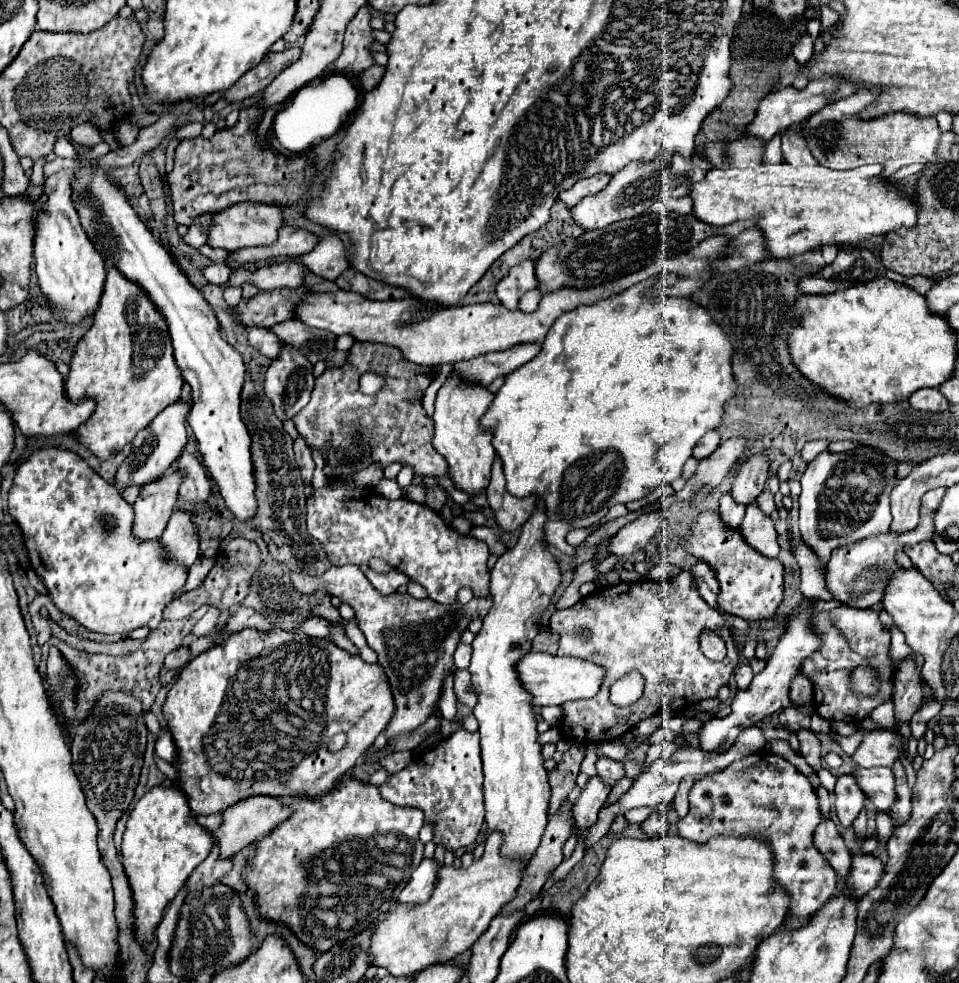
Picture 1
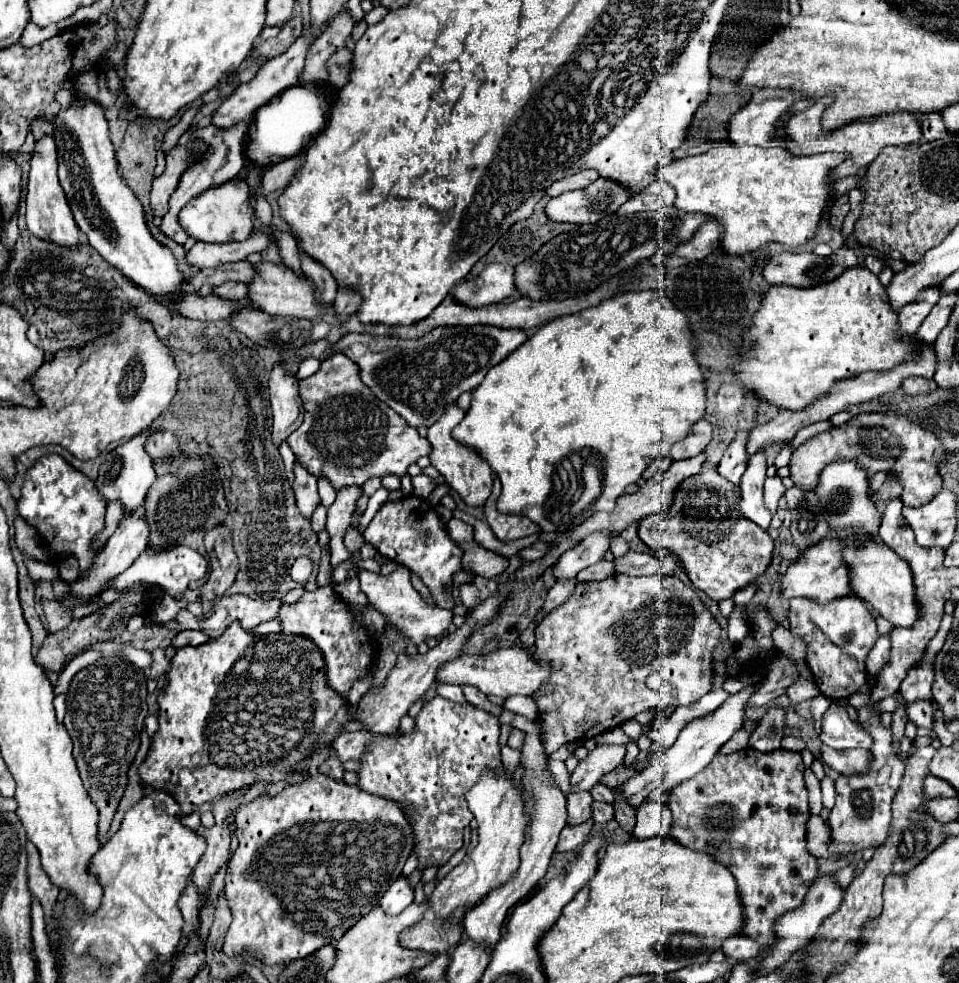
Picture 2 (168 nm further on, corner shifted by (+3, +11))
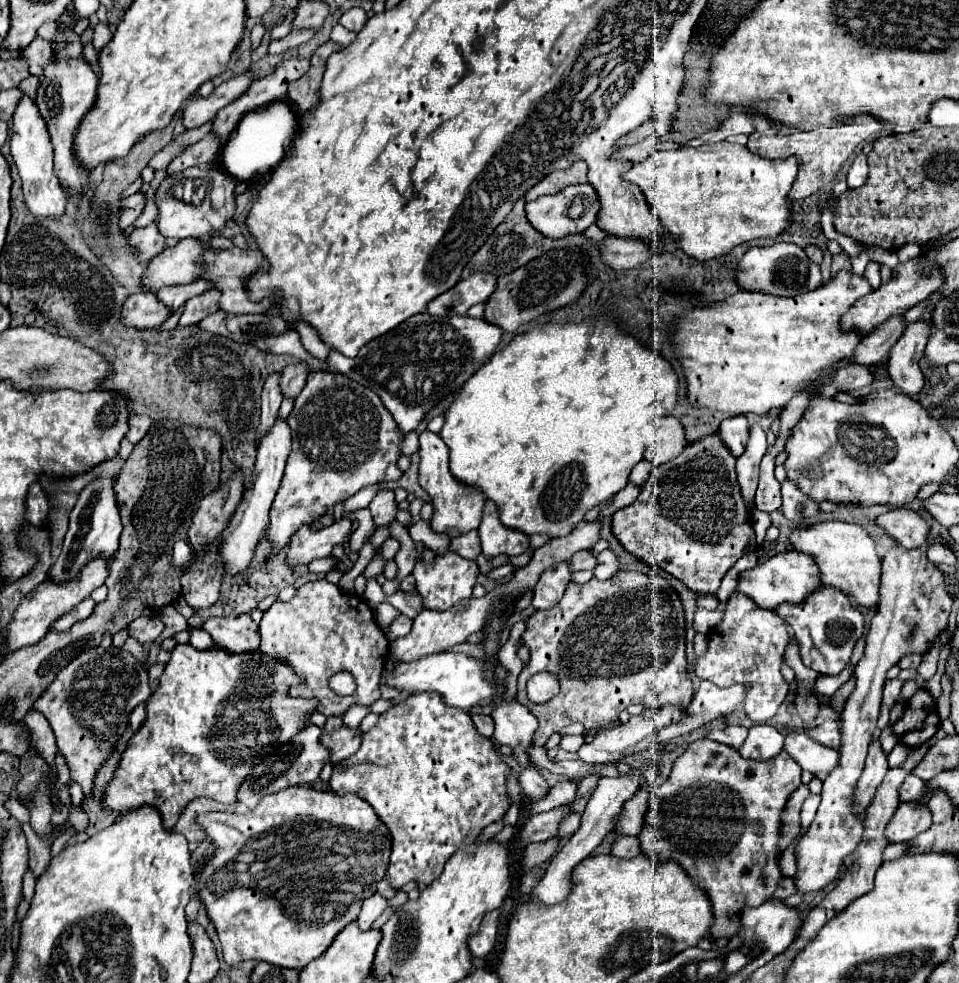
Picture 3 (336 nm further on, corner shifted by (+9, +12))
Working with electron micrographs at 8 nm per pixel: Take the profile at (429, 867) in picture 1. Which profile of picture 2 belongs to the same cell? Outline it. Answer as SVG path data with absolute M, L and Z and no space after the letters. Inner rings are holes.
M401 875L395 883L391 883L391 887L385 891L385 895L381 897L381 907L389 913L389 915L397 915L401 913L409 903L413 901L413 889L409 883L407 875Z

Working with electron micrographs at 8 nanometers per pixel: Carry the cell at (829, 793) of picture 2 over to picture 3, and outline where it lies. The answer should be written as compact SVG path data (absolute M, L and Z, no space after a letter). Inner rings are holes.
M811 794L805 802L803 802L803 808L801 808L801 830L807 830L811 826L811 820L815 818L815 812L817 812L817 806L819 806L819 796L817 794Z

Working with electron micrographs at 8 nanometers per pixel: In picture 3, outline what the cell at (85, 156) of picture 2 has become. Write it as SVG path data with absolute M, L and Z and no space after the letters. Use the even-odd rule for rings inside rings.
M55 52L51 54L49 62L43 68L43 74L39 76L39 88L37 88L37 106L41 116L47 122L53 146L55 146L55 170L65 190L83 190L89 174L75 164L73 154L73 134L79 126L79 120L91 110L95 96L97 96L97 74L91 70L87 60L83 56L77 58L59 58Z

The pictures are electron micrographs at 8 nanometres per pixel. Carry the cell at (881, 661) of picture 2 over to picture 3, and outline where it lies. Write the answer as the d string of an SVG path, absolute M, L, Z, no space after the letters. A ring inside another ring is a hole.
M849 668L841 670L837 676L821 676L821 678L817 678L815 688L817 688L819 694L831 696L839 686L843 686L843 684L849 680L849 676L851 676L851 670L849 670Z

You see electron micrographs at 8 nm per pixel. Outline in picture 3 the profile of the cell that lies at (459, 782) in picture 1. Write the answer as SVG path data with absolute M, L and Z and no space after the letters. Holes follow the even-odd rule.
M433 692L409 696L383 712L377 724L361 736L361 748L347 764L333 768L329 786L335 794L357 794L367 800L379 820L391 832L391 856L387 866L389 884L399 888L411 880L431 884L443 872L445 862L467 844L475 840L481 830L505 816L511 806L507 792L509 766L501 760L491 738L481 736L471 716L461 708L447 708Z

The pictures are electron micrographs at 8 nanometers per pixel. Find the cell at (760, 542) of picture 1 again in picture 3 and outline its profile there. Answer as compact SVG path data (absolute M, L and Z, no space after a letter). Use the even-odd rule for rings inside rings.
M751 424L745 452L737 458L737 480L741 484L745 502L753 502L755 498L755 488L759 480L759 462L765 450L767 450L767 442L763 428L759 424Z

